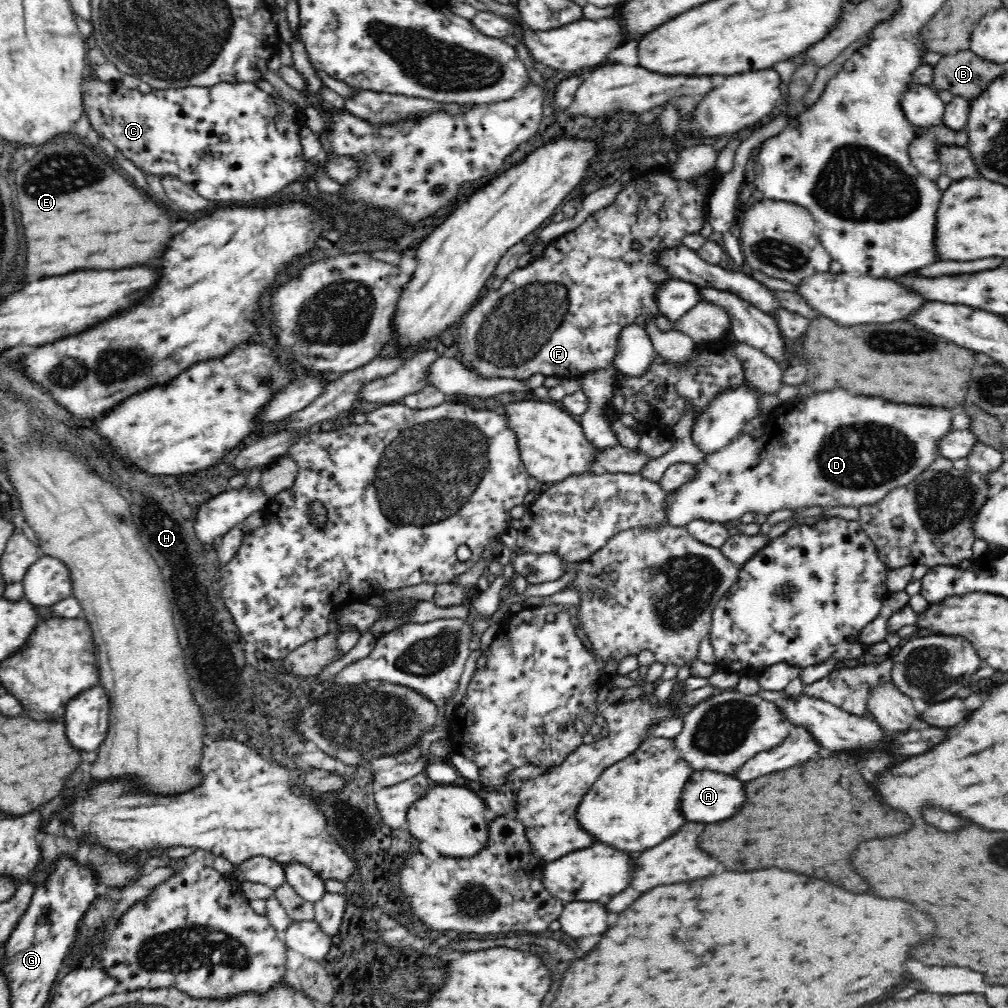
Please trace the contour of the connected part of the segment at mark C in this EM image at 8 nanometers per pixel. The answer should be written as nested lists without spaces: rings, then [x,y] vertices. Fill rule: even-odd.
[[[263,78],[246,82],[219,82],[211,87],[187,86],[180,89],[152,90],[142,94],[128,90],[119,80],[85,82],[85,109],[96,132],[108,138],[144,172],[154,176],[171,174],[192,187],[200,196],[226,204],[258,204],[272,198],[294,183],[306,168],[300,129],[305,125],[303,111],[284,99]]]

